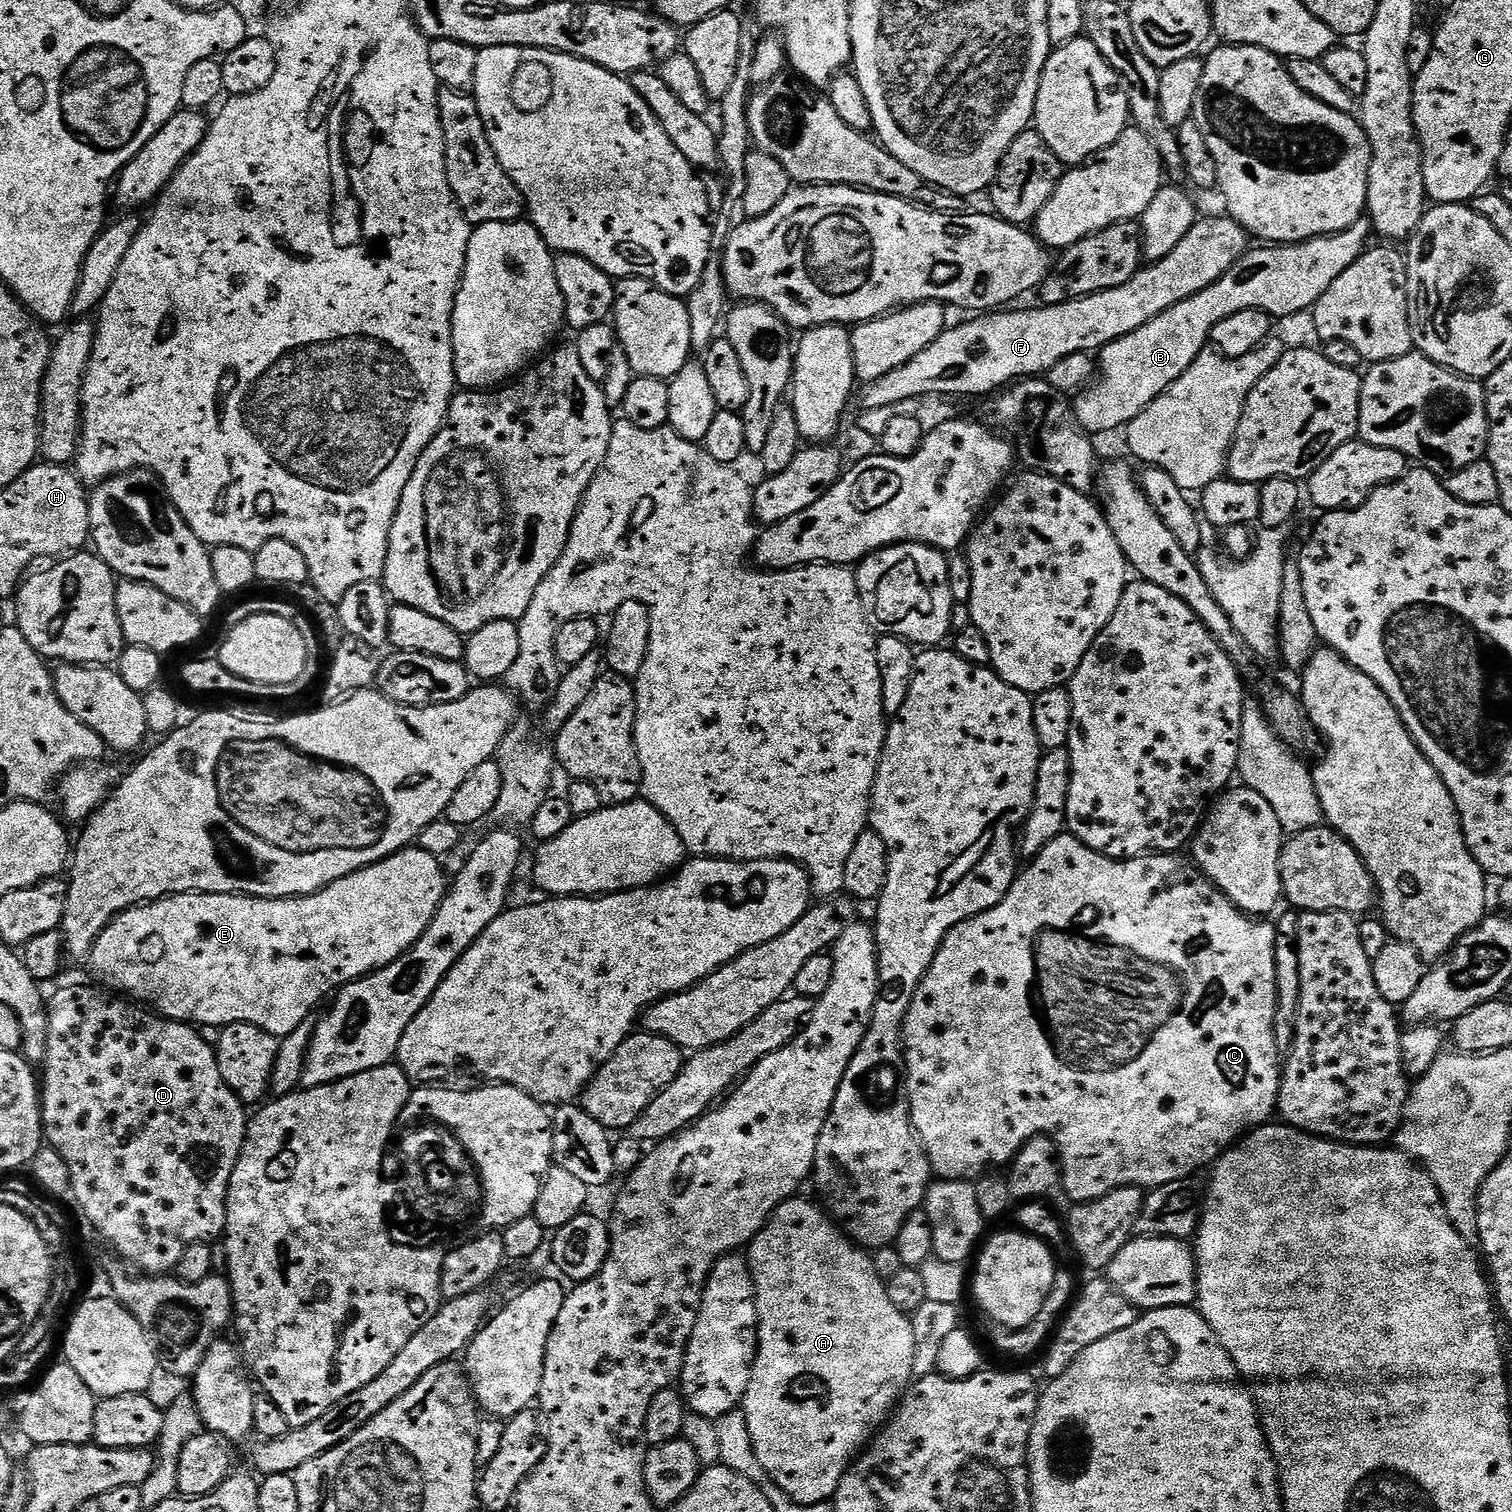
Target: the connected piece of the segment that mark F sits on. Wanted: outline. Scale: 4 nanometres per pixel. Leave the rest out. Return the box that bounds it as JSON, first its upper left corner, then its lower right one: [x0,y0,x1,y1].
[858,214,1249,409]

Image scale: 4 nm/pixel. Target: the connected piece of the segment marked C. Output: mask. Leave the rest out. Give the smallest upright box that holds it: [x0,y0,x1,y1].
[902,834,1282,1202]

